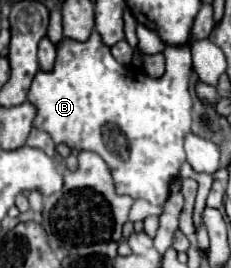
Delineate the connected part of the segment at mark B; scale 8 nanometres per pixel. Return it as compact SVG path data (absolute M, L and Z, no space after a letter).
M93 31L91 37L83 43L63 37L63 41L57 43L57 57L53 69L51 71L39 69L27 93L27 101L37 109L33 125L49 133L55 143L65 143L75 151L83 149L101 155L111 169L111 177L119 195L147 199L155 205L163 205L169 197L169 185L177 177L179 167L185 161L183 141L185 135L191 131L189 117L177 117L177 103L185 105L189 101L187 81L181 81L183 79L181 69L189 67L189 59L191 59L189 45L177 45L177 47L167 45L165 73L163 77L155 79L143 71L119 65L97 31Z

